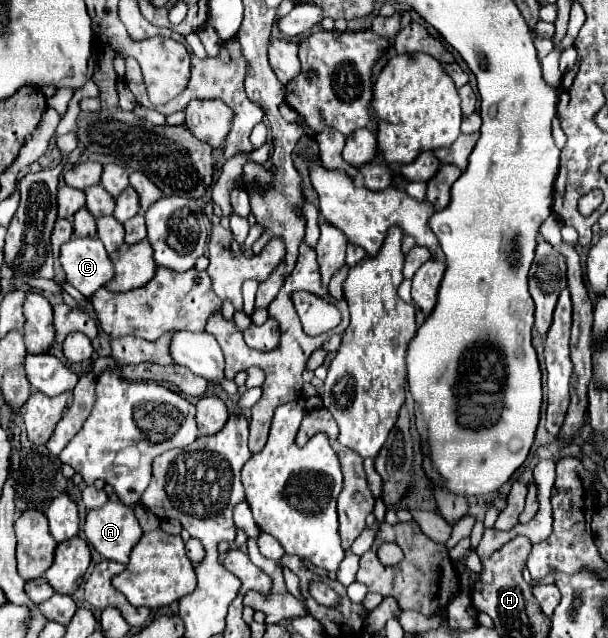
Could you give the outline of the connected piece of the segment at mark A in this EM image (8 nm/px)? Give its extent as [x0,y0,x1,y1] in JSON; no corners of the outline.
[84,502,142,564]

